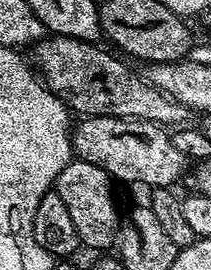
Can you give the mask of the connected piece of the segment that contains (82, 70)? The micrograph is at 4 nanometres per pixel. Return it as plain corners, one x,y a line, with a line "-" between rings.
46,35
44,40
32,45
31,64
45,87
50,88
60,100
65,101
70,113
78,117
114,116
132,120
150,120
162,126
181,126
190,119
189,109
175,102
166,92
151,86
144,75
132,72
120,55
97,48
96,43
76,40
66,36

